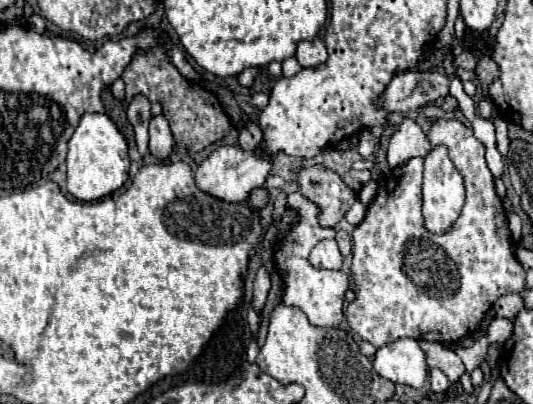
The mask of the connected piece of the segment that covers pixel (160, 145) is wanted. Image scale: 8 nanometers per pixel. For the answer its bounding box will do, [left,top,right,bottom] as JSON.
[150,116,174,160]

